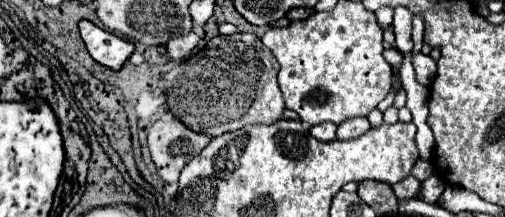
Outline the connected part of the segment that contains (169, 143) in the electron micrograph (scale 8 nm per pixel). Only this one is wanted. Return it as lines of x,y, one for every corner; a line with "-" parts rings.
169,113
155,121
147,135
151,159
165,183
177,183
183,165
199,155
207,143
209,137
191,133
191,129
179,125

